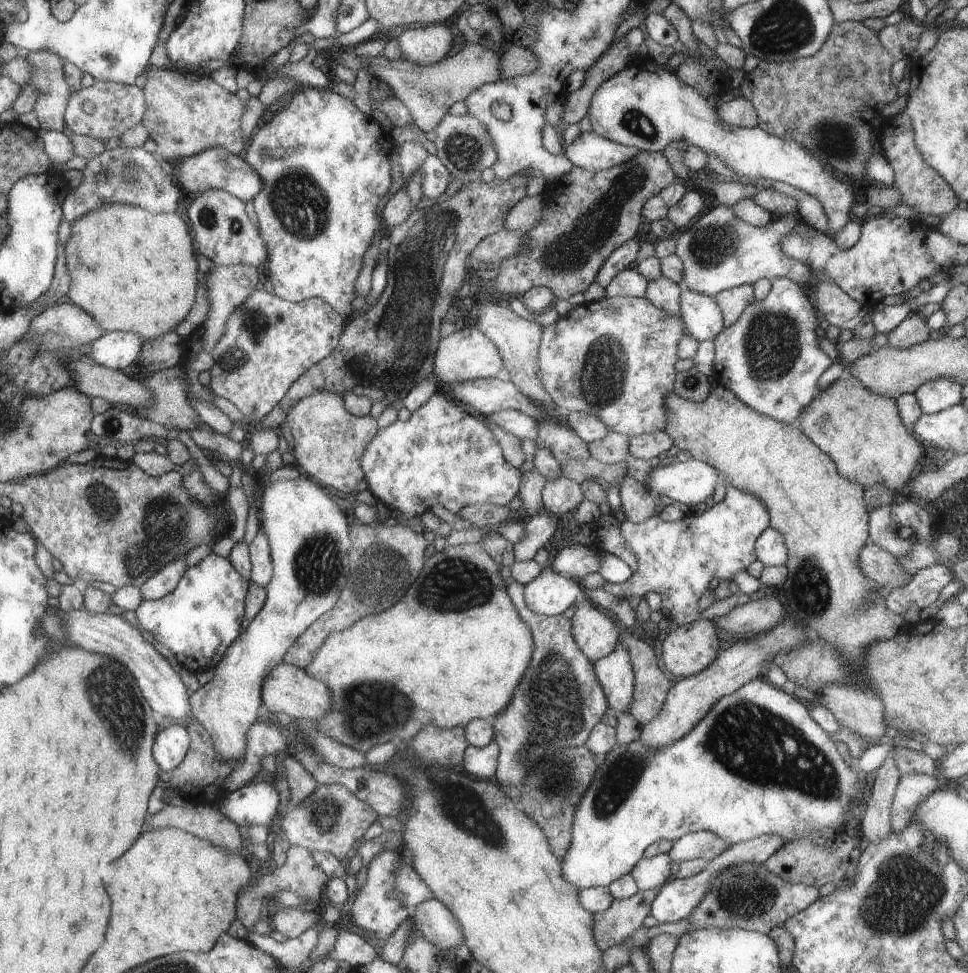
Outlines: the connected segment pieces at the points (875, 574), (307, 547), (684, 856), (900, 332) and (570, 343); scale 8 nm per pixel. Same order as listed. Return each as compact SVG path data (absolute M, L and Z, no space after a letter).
M870 542L862 547L857 563L862 572L880 587L894 590L911 581L911 576L898 564L895 556Z
M302 474L300 478L291 480L267 481L260 486L258 494L262 497L262 504L258 508L260 531L268 537L272 549L273 578L265 588L266 598L262 610L215 666L214 678L189 696L193 718L210 732L222 761L242 762L246 750L246 733L258 721L264 706L261 694L266 678L276 666L284 662L285 654L301 634L336 606L343 588L352 576L352 542L348 536L350 524L327 490L322 490L312 479Z
M696 831L684 835L673 842L673 847L667 852L672 861L691 861L704 859L707 862L721 855L730 844L726 839L708 831Z
M918 313L911 314L888 333L888 346L895 349L911 348L928 341L930 330L929 323L924 317Z
M645 296L636 298L604 297L593 303L585 302L580 306L573 307L557 323L546 327L545 334L542 335L542 346L539 352L541 380L547 388L549 395L553 398L558 410L563 410L565 413L583 412L597 416L600 420L605 421L610 431L626 435L628 438L662 432L667 426L668 394L673 392L676 384L676 376L678 375L675 364L679 359L679 343L684 337L684 328L685 322L680 316L659 309L657 305L653 305Z

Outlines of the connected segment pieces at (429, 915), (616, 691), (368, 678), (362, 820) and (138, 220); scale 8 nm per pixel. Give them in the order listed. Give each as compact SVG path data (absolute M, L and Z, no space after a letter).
M435 897L425 900L411 913L416 931L439 951L456 950L465 944L466 936L461 922L441 900Z
M619 642L614 652L595 662L595 668L612 712L628 711L633 702L633 688L636 686L636 672L629 650Z
M468 543L448 545L444 552L437 552L430 556L419 578L393 607L376 614L366 615L352 627L330 634L322 643L321 648L316 651L313 660L304 669L311 677L322 681L329 687L332 708L329 713L317 720L317 727L330 738L336 739L351 749L368 752L378 744L384 744L394 738L410 741L428 725L434 725L439 729L451 729L459 726L465 727L474 719L492 720L510 702L517 684L521 682L529 667L533 650L532 629L521 619L516 605L509 596L505 581L502 580L500 565L490 556L482 543Z
M319 785L296 807L289 807L282 820L281 835L292 845L312 852L328 852L344 864L354 844L364 837L368 826L376 821L377 812L345 785Z
M102 203L96 210L87 212L84 216L76 219L71 226L71 235L64 246L66 252L67 267L71 274L71 283L69 292L65 300L85 309L90 316L94 317L103 329L108 331L126 331L127 333L136 333L145 341L151 341L162 335L166 335L188 316L195 303L198 288L198 268L196 268L196 258L194 258L194 246L192 238L188 232L186 222L180 218L178 213L151 213L146 209L132 205Z

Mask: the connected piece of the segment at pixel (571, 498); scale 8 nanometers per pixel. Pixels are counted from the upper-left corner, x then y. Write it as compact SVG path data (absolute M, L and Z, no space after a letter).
M564 476L556 480L547 480L542 496L545 510L560 519L576 510L585 499L580 484Z

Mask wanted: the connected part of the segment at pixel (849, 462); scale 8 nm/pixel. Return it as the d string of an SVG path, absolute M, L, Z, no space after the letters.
M843 377L833 385L822 389L810 401L810 404L805 406L805 410L797 416L795 425L800 432L810 437L818 448L821 448L834 460L842 476L856 481L863 488L868 488L876 483L884 483L891 488L894 496L900 498L904 492L902 486L908 485L908 480L912 478L912 472L914 472L914 466L918 464L924 448L906 430L906 424L901 419L901 414L898 414L898 409L894 400L872 392L856 377Z

